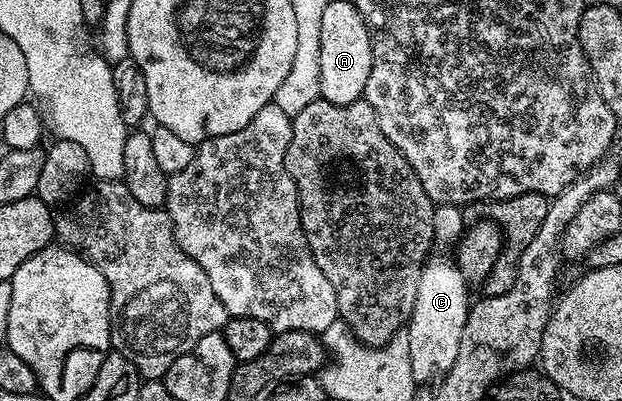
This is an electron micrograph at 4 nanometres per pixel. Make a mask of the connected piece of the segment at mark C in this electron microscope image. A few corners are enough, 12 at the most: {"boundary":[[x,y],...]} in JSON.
{"boundary":[[431,255],[405,326],[415,382],[442,378],[467,322],[450,256]]}

